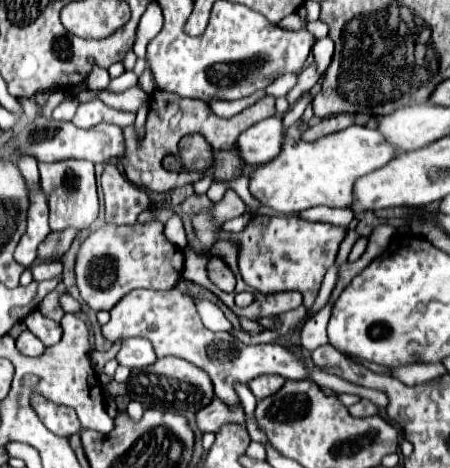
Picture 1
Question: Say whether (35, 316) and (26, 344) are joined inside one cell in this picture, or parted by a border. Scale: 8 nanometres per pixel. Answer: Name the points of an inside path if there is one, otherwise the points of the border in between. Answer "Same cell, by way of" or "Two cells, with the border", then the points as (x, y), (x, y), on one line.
Two cells, with the border (28, 328), (46, 347)

